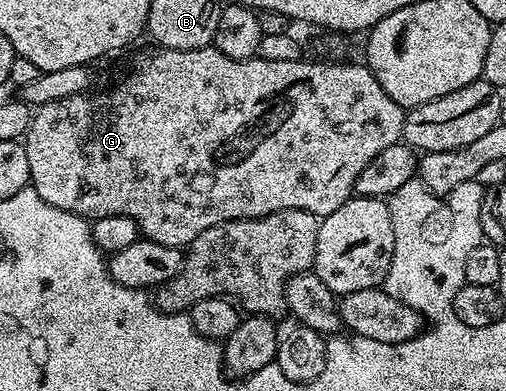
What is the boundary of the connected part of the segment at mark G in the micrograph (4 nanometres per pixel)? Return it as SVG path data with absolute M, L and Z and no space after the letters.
M214 46L203 47L202 49L190 49L189 51L175 51L169 47L152 50L156 51L142 52L133 61L132 68L128 71L128 76L117 87L112 87L109 91L100 91L97 95L85 93L82 95L62 97L58 101L50 101L46 105L35 108L32 123L29 125L28 133L24 136L22 142L26 149L26 158L30 160L30 177L32 178L30 185L42 197L42 201L46 201L63 211L69 211L75 215L83 215L92 221L101 219L107 215L125 215L126 217L130 217L130 221L136 223L136 228L139 229L143 238L149 239L150 241L158 241L158 245L170 245L171 247L184 249L187 248L189 243L194 241L194 237L198 237L198 233L202 233L206 229L210 229L214 225L225 223L226 221L253 219L254 217L269 215L270 213L278 213L282 209L302 209L306 213L314 213L318 217L334 213L334 209L338 209L346 200L353 198L356 182L358 181L358 173L362 173L362 169L366 169L366 165L370 165L370 161L374 157L378 157L378 153L382 153L382 149L390 149L390 145L401 142L404 134L405 108L396 104L394 97L390 97L390 93L386 93L386 89L382 89L382 85L378 85L374 73L363 62L319 61L320 63L304 63L305 60L303 58L298 58L294 61L270 61L269 59L261 59L259 57L255 59L231 59L230 57L226 57L226 53L222 53Z

